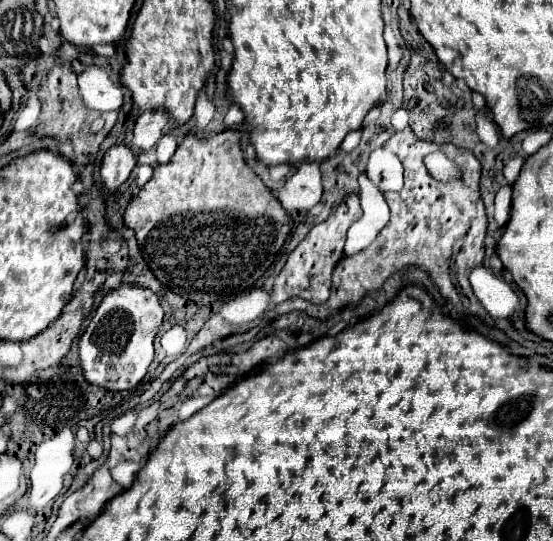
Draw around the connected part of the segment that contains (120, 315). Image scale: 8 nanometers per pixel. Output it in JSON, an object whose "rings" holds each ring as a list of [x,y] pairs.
{"rings":[[[124,284],[110,290],[78,338],[78,364],[84,378],[108,392],[122,392],[138,386],[154,358],[152,342],[162,318],[160,296],[150,288]]]}

